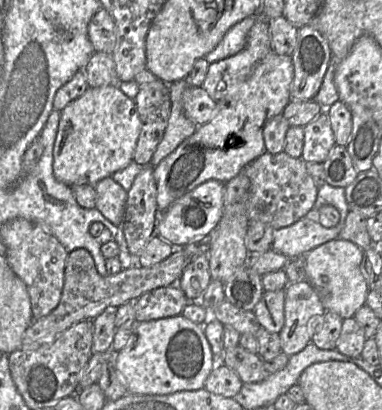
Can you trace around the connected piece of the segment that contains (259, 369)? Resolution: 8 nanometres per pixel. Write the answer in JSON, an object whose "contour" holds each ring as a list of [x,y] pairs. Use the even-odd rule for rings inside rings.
{"contour":[[[240,345],[224,351],[221,362],[232,369],[243,383],[260,382],[270,375],[261,357]]]}

